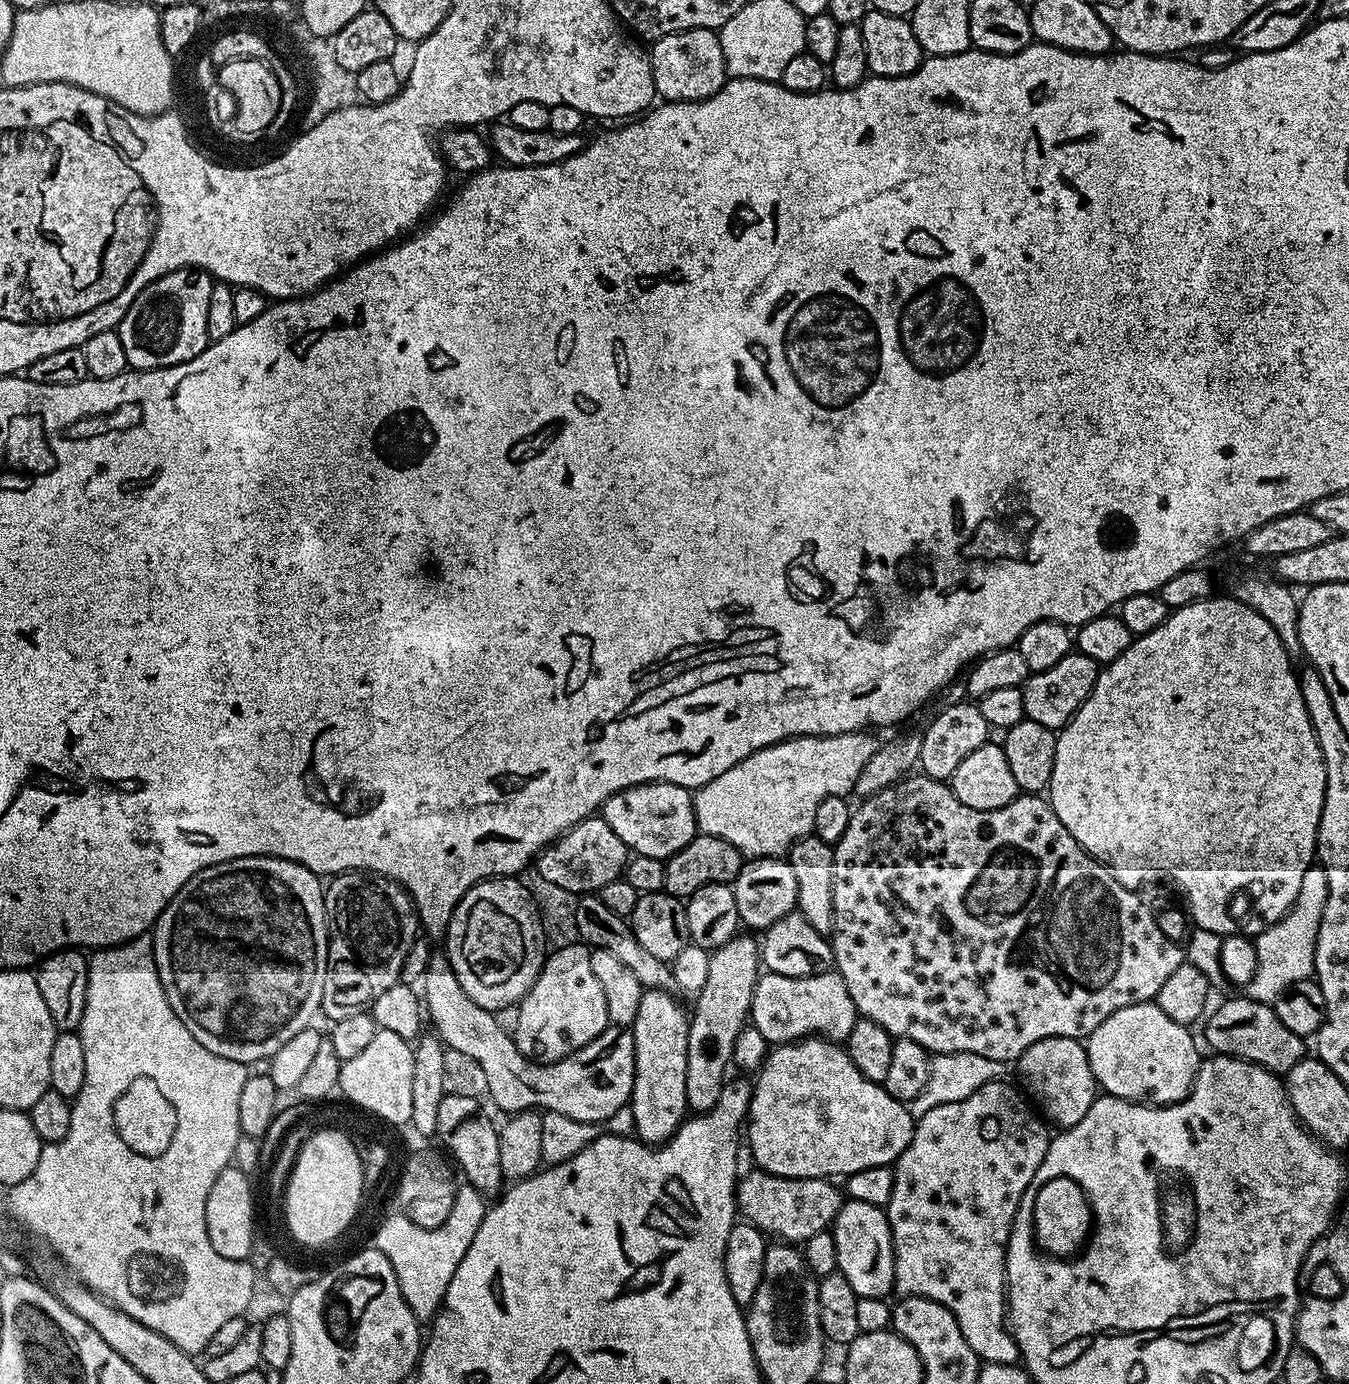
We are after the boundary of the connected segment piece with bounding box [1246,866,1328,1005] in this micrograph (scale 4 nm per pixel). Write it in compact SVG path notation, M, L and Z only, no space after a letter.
M1310 866L1300 876L1298 898L1290 910L1274 926L1255 937L1256 969L1254 978L1246 986L1249 1000L1275 1005L1276 1000L1294 982L1302 982L1313 975L1316 966L1316 939L1322 922L1322 910L1326 910L1328 883L1323 868Z

